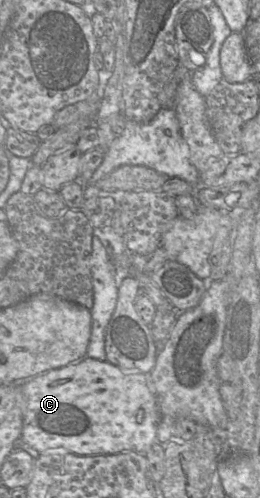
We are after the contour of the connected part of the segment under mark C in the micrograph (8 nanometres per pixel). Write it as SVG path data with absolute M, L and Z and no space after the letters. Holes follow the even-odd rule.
M84 356L75 362L59 369L52 369L35 376L21 383L23 393L23 428L22 438L24 441L39 454L54 451L56 448L64 448L69 452L80 455L111 455L122 452L136 452L145 454L149 447L157 441L157 429L159 425L159 407L156 396L153 392L150 374L140 372L124 372L119 367L110 362L100 361L88 356ZM138 410L144 410L144 418L142 422L137 422L136 415Z

